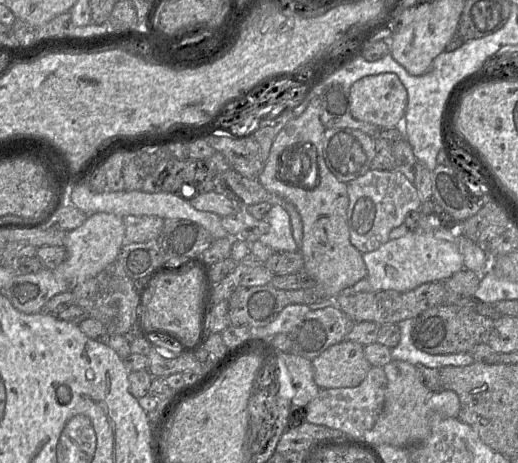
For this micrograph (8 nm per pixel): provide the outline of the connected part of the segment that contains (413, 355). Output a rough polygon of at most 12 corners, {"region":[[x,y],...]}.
{"region":[[415,318],[397,323],[392,360],[443,368],[475,362],[470,353],[431,354],[415,345]]}

